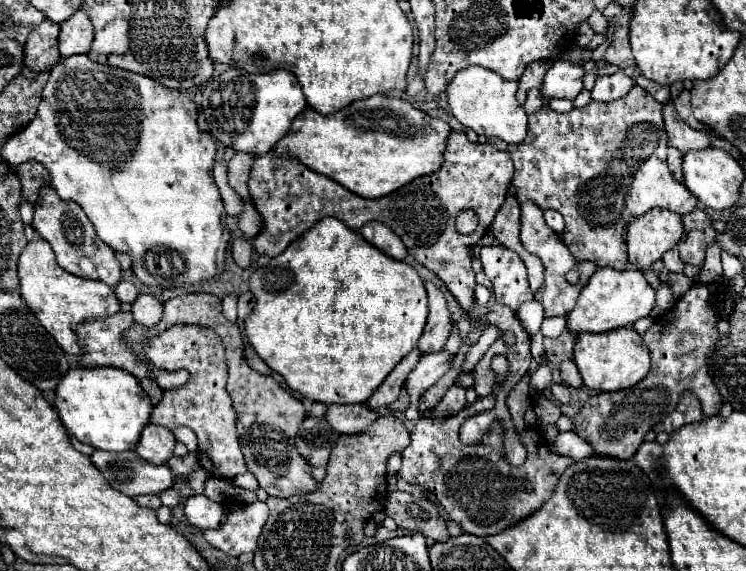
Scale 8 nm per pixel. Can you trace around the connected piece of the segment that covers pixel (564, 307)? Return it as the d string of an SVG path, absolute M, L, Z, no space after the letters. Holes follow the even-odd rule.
M524 203L522 205L522 217L520 217L520 241L524 245L524 249L532 255L536 255L542 265L544 265L544 285L534 293L534 299L538 303L542 303L544 307L544 315L546 317L560 317L560 315L566 315L568 311L572 311L582 287L588 283L588 279L592 277L592 273L596 271L596 265L590 263L590 261L582 261L582 263L576 263L576 259L572 257L572 253L568 251L568 247L564 247L562 239L544 223L544 217L542 217L542 209L536 207L534 203ZM572 267L578 267L580 269L580 281L576 285L570 285L566 281L566 273L572 269Z

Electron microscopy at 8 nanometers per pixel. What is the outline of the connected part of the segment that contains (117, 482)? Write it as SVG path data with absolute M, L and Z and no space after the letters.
M98 449L92 453L90 459L102 471L108 483L128 497L138 497L144 493L158 495L170 489L176 481L176 475L166 463L164 465L144 463L134 451L108 453Z

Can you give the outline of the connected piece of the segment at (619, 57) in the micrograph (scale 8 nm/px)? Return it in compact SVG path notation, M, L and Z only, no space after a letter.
M624 41L624 49L608 49L608 63L618 65L620 69L626 69L634 65L634 57L630 51L630 43Z

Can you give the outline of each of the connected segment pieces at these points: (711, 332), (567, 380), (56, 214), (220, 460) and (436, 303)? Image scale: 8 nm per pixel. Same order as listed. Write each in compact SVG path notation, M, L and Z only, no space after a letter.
M694 285L684 297L676 301L670 313L656 317L652 327L642 335L652 357L648 377L630 389L594 395L582 405L580 413L572 419L572 431L592 445L592 455L604 455L612 459L634 457L640 443L644 443L644 435L676 409L684 391L698 395L706 417L718 415L722 399L712 377L708 375L706 363L720 337L716 331L718 315L716 309L712 309L714 299L716 295L710 293L708 285Z
M562 361L560 377L562 377L562 383L568 387L576 387L576 389L582 387L582 377L580 377L580 371L574 365L574 361Z
M42 187L38 203L34 207L32 227L44 241L50 243L58 265L62 269L66 269L68 273L72 273L76 277L84 277L84 279L96 279L110 287L114 287L120 281L122 269L120 269L120 263L118 263L114 251L106 243L94 241L96 239L94 225L90 223L90 219L82 211L82 207L78 203L68 203L68 201L58 199L58 195L52 187Z
M174 325L154 339L164 339L164 341L150 339L146 343L144 355L150 359L150 363L166 371L184 367L190 371L190 379L182 387L164 391L164 397L160 401L162 413L158 403L152 411L150 421L154 425L162 425L168 429L176 429L182 425L190 427L198 437L198 461L212 477L234 479L246 473L248 469L242 459L240 441L236 435L236 409L232 407L232 399L226 391L226 359L224 359L224 345L220 337L206 327Z
M426 283L426 291L428 291L428 321L416 345L422 351L422 355L442 351L452 329L448 305L444 301L442 291L434 283Z

